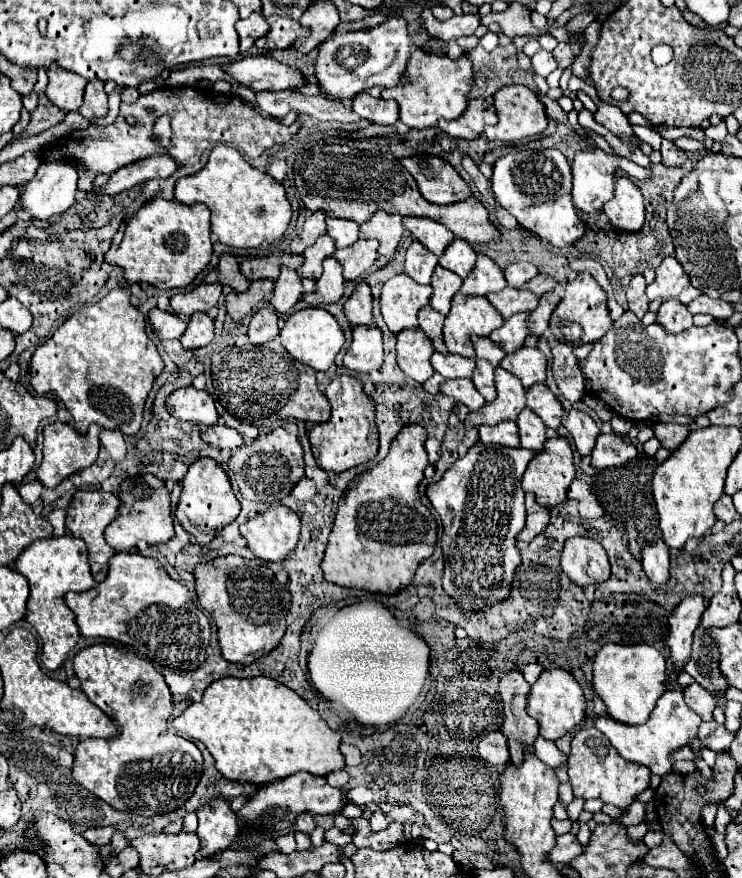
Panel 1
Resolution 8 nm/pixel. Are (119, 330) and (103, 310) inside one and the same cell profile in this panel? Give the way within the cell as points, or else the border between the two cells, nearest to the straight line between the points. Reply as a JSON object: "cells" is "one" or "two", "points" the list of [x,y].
{"cells":"one","points":[[110,321]]}

